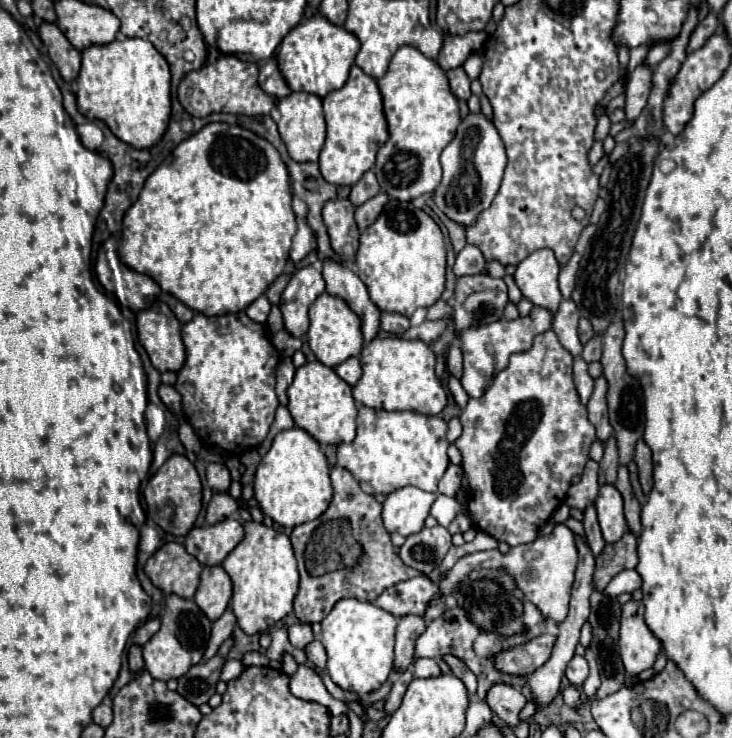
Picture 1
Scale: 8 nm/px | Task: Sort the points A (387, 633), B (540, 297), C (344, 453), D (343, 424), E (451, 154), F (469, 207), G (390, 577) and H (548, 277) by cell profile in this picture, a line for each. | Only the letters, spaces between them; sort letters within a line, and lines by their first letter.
A
B H
C
D
E F
G

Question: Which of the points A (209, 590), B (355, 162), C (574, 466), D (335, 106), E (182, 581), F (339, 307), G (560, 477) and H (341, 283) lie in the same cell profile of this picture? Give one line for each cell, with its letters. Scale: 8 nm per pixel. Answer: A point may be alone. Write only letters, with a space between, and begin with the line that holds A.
A
B D
C G
E
F
H

